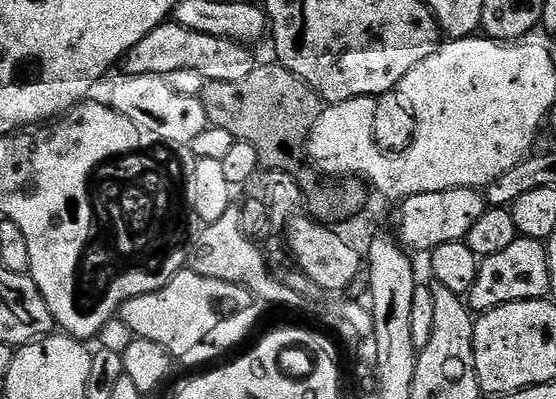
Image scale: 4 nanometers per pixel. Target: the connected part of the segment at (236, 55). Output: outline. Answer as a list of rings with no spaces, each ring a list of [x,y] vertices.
[[[167,21],[161,23],[144,41],[140,41],[124,57],[125,74],[160,75],[176,73],[178,69],[190,69],[200,73],[208,81],[241,81],[252,73],[256,60],[250,56],[249,46],[233,43],[227,39],[208,37],[204,33],[192,33],[179,23]]]

